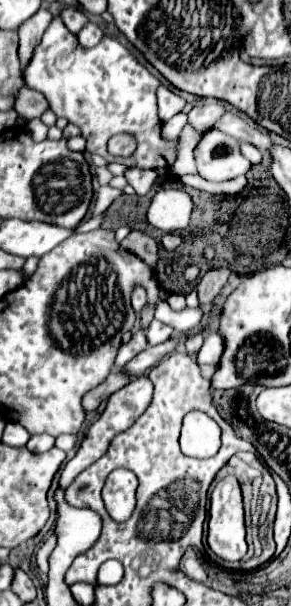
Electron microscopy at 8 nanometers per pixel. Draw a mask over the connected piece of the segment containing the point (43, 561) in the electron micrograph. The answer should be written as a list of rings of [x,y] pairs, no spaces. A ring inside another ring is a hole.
[[[53,532],[51,536],[49,536],[42,544],[42,546],[39,547],[39,549],[36,551],[36,564],[38,569],[43,572],[47,573],[47,564],[49,556],[51,552],[53,551],[54,547],[56,546],[56,534]]]

